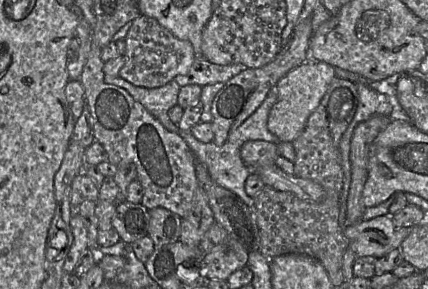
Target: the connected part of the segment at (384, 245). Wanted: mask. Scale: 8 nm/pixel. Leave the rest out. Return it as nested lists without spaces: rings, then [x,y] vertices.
[[[390,215],[361,220],[343,228],[347,246],[358,257],[380,258],[395,248],[401,247],[412,228],[400,227]]]

